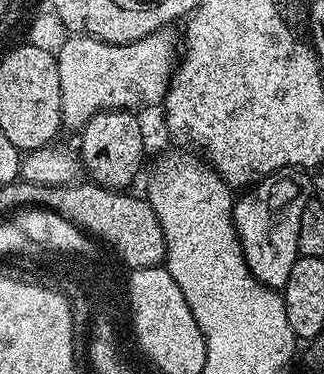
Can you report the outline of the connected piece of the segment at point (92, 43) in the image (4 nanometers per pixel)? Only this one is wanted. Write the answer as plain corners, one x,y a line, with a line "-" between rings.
169,30
152,32
147,38
139,38
130,44
112,44
94,36
86,36
84,40
72,38
68,42
61,42
57,69
62,125
66,129
80,130
92,116
111,108
138,110
137,108
153,108
156,104
158,107
164,101
173,70
179,63
179,40
171,33

